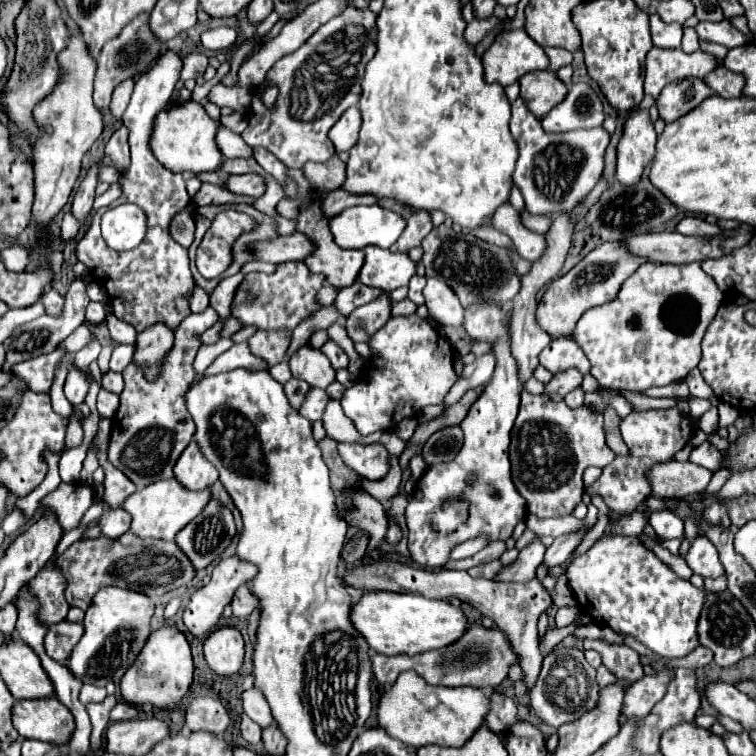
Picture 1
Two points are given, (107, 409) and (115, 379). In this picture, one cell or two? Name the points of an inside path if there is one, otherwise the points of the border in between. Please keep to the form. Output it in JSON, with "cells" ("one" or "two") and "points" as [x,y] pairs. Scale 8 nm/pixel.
{"cells":"two","points":[[101,387],[103,387],[105,390],[109,390],[109,392],[114,392],[115,394],[119,395]]}

